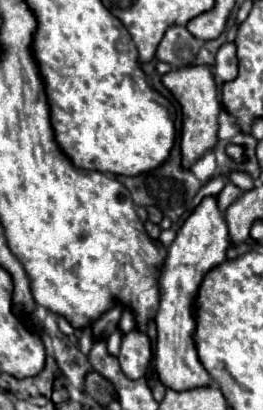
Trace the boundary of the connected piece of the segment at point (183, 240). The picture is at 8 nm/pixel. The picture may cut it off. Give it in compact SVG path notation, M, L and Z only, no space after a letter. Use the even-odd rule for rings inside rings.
M213 196L203 198L203 202L195 208L195 212L179 228L175 236L175 244L171 244L167 250L167 258L163 262L159 276L161 302L155 316L155 322L159 320L155 364L161 382L173 390L191 390L213 382L197 356L197 346L195 346L197 304L195 302L205 274L225 262L227 248L229 248L229 234L227 234L225 218L217 208L217 198Z

